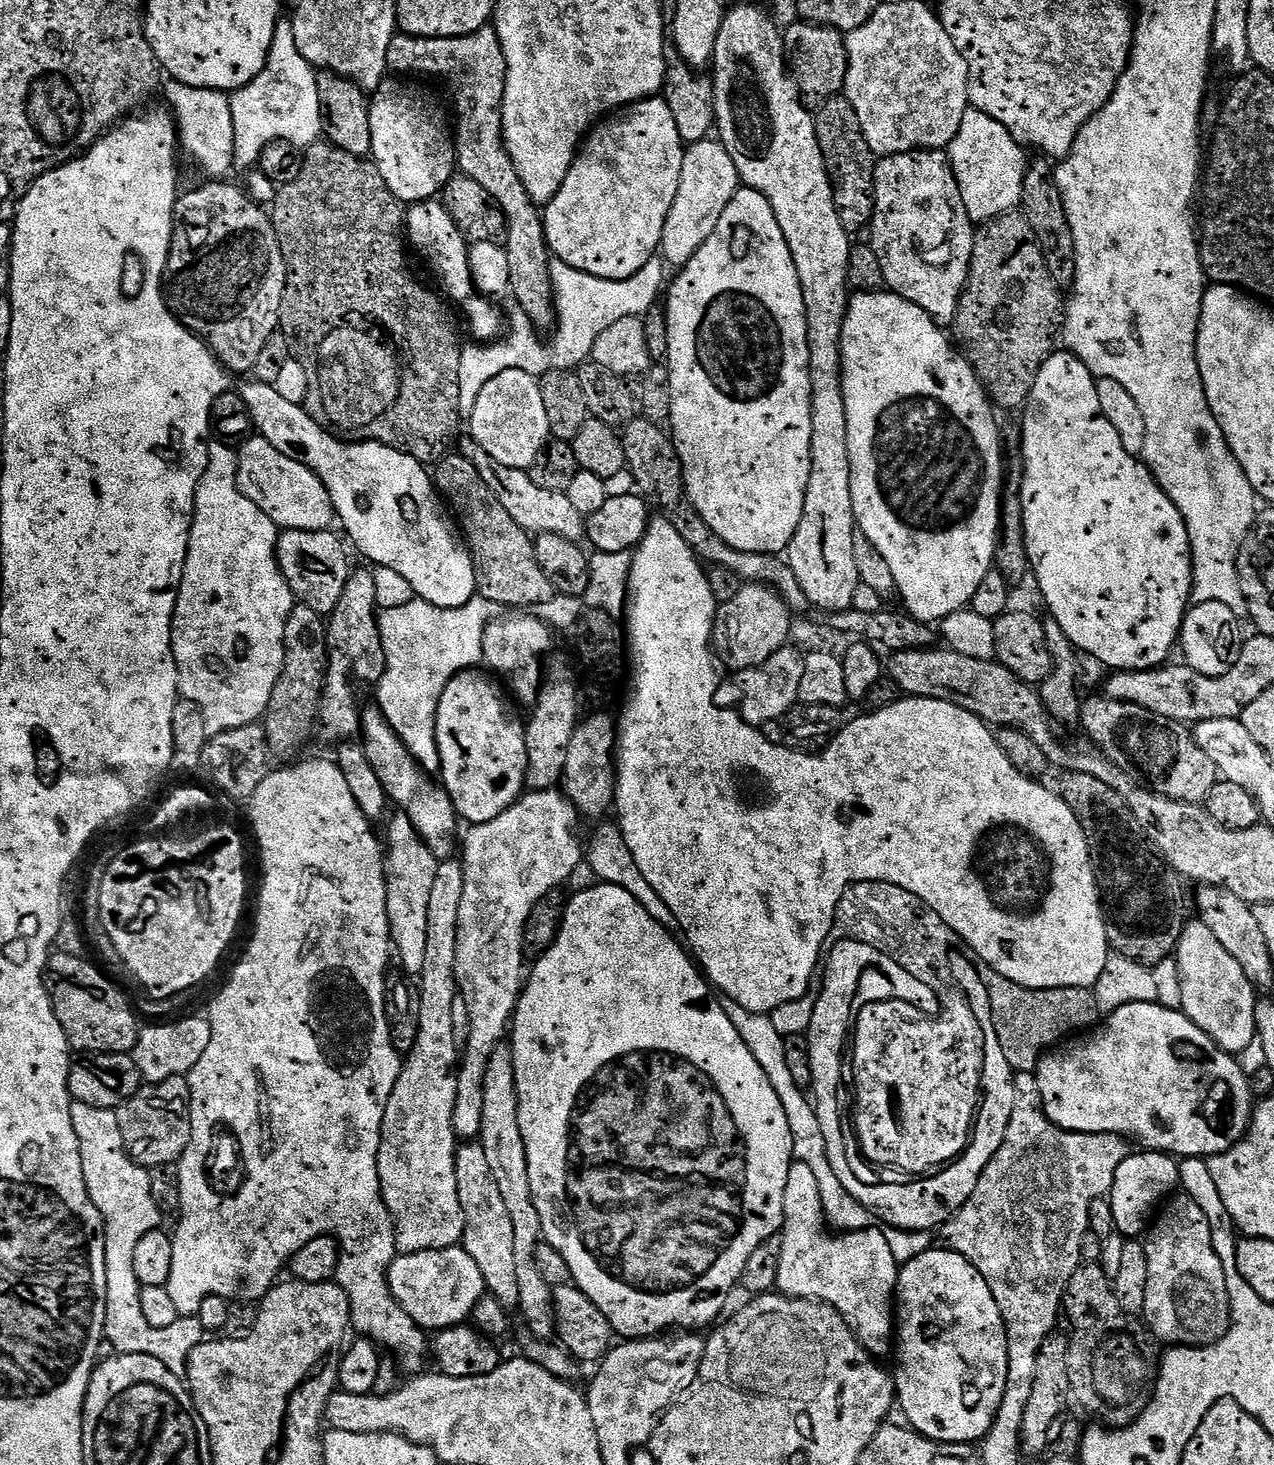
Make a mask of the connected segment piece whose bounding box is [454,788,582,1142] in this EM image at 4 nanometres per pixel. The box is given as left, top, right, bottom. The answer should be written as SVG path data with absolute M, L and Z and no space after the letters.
M547 788L546 790L542 790L541 792L537 792L535 790L525 791L524 795L517 800L514 806L510 806L510 810L506 810L502 814L498 814L498 818L494 818L490 822L482 822L481 824L471 825L467 830L468 833L463 833L462 836L462 852L464 848L464 856L462 855L462 863L464 866L464 873L466 874L466 883L462 889L462 906L458 906L458 958L456 959L456 987L458 989L458 996L465 1000L466 1007L469 1010L470 1014L470 1032L469 1036L466 1039L466 1043L462 1048L462 1059L458 1065L458 1098L456 1099L456 1106L454 1108L454 1130L456 1131L457 1137L461 1141L468 1142L473 1138L479 1137L480 1135L480 1127L482 1126L482 1088L484 1086L484 1079L486 1078L486 1068L488 1063L490 1062L490 1056L494 1054L494 1050L498 1047L499 1044L505 1039L506 1033L509 1031L512 1018L516 1014L516 1003L520 1000L520 993L526 983L526 964L524 968L524 956L526 957L526 949L524 946L524 927L526 926L526 922L530 918L530 914L534 910L534 906L538 906L538 902L543 898L543 896L548 896L551 892L557 891L561 886L560 884L564 884L568 879L571 878L572 875L576 872L576 867L581 867L582 864L582 840L580 844L580 824L582 825L582 817L579 812L577 812L576 807L573 806L572 801L568 799L567 796L564 795L563 791L557 790L556 788Z

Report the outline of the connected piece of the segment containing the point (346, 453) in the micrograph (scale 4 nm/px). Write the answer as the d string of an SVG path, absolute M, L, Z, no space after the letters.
M251 382L242 388L244 401L252 415L255 431L266 436L274 450L282 450L290 458L300 460L302 466L314 470L326 486L336 511L336 520L344 523L347 539L356 543L356 548L373 565L389 567L408 581L415 595L436 607L454 608L465 606L477 595L474 578L474 562L468 552L468 545L462 539L445 501L436 490L429 469L413 456L407 456L396 448L379 444L373 440L349 442L338 440L327 432L301 405L286 402L278 394L275 384Z

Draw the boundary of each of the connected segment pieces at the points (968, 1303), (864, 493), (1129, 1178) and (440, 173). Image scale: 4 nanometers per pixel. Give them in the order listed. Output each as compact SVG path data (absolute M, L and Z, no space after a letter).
M933 1246L928 1251L918 1254L912 1260L903 1261L900 1269L900 1277L896 1283L896 1295L894 1297L894 1320L898 1325L898 1339L894 1344L894 1357L896 1356L896 1368L894 1367L894 1379L896 1381L896 1398L898 1408L904 1411L907 1423L913 1432L920 1433L928 1440L944 1444L972 1444L983 1441L996 1421L998 1410L1002 1406L1002 1398L1006 1394L1006 1382L1008 1381L1008 1331L1002 1318L1002 1310L998 1310L998 1302L994 1300L994 1294L978 1274L978 1270L962 1254L949 1250L947 1247Z
M881 290L878 292L858 292L849 299L848 313L844 319L842 338L840 339L840 365L844 371L842 374L842 390L844 391L844 401L846 402L846 434L848 435L848 449L850 450L850 498L852 499L852 516L856 519L858 531L866 534L866 538L870 538L870 542L874 542L874 550L878 550L878 554L882 554L882 558L886 558L887 564L890 565L890 574L894 574L898 600L904 603L901 604L903 611L914 617L915 620L923 620L925 622L941 622L947 618L948 615L954 614L955 611L967 609L974 598L974 590L978 590L982 578L986 578L986 574L993 571L994 561L996 559L996 545L1000 534L1000 506L1006 483L1006 477L1004 477L1004 456L1000 453L1000 428L996 425L995 414L997 415L997 413L994 411L994 405L988 393L984 391L983 384L981 384L979 378L976 377L976 372L972 369L971 364L957 351L953 341L949 339L946 332L946 337L944 337L944 332L945 329L941 327L941 325L934 323L930 318L930 314L926 314L926 310L914 306L914 302L910 302L906 298L896 295L895 292Z
M1133 1151L1124 1159L1122 1166L1118 1166L1110 1189L1116 1232L1125 1238L1143 1237L1150 1228L1148 1212L1155 1213L1179 1188L1180 1165L1169 1153Z
M385 78L380 83L379 88L375 92L371 93L370 103L368 105L368 113L370 114L370 142L372 143L372 151L370 153L370 159L373 164L376 165L376 169L382 174L382 182L386 182L386 186L390 186L390 194L394 194L397 200L405 206L411 206L414 204L422 204L426 200L439 197L443 193L444 187L450 182L450 178L457 171L458 165L456 162L456 145L453 137L450 135L450 128L444 124L428 124L428 104L420 96L411 96L410 93L404 89L404 84L400 78Z

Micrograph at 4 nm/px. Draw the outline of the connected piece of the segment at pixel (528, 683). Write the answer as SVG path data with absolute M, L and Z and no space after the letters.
M504 614L484 628L484 655L483 663L489 664L502 679L508 680L508 684L512 687L512 692L527 706L535 705L538 694L540 693L540 685L542 683L542 660L540 664L540 656L547 657L548 651L552 648L553 629L547 623L540 620L533 614Z

